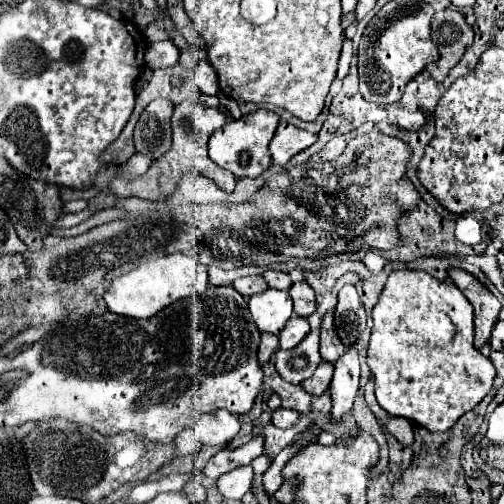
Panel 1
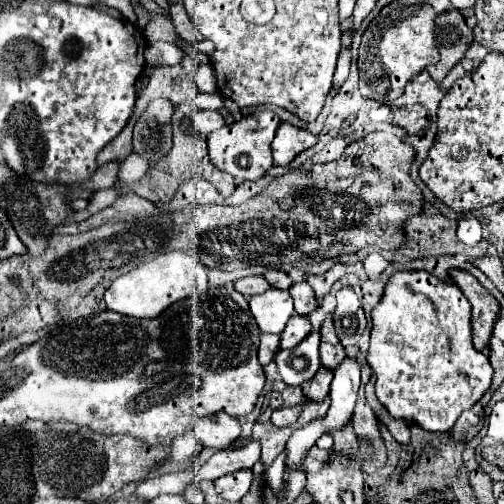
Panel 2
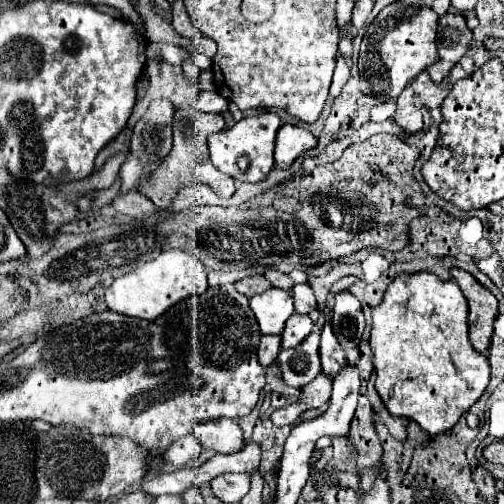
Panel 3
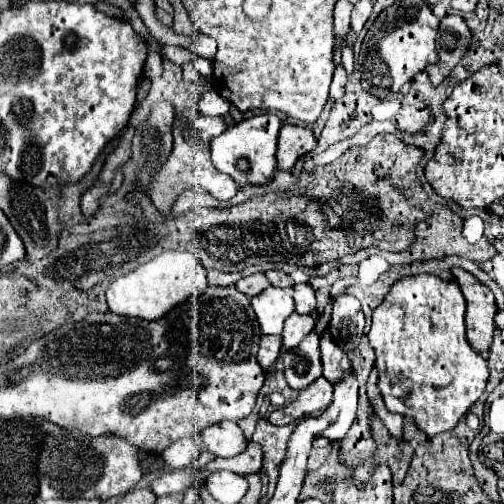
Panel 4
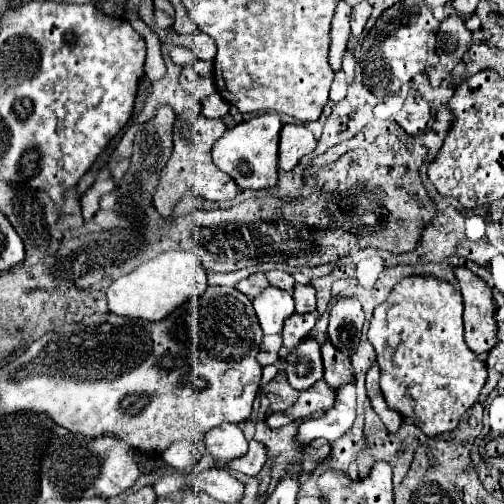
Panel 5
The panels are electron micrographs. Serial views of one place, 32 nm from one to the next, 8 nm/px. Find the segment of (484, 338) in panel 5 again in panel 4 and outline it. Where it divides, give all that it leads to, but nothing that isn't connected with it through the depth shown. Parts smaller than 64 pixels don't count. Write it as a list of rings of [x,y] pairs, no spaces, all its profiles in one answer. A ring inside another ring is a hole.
[[[452,268],[452,276],[458,282],[466,298],[466,336],[470,346],[478,354],[486,354],[492,346],[494,316],[498,312],[496,298],[482,282],[462,268]]]

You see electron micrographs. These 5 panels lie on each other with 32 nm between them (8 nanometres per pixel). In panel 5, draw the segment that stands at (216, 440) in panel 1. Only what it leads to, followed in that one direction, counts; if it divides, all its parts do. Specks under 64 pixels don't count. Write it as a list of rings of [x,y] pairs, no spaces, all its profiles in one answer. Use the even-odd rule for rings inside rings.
[[[224,422],[220,426],[214,426],[204,436],[206,450],[218,458],[218,460],[232,460],[248,452],[248,442],[238,428],[238,424]]]

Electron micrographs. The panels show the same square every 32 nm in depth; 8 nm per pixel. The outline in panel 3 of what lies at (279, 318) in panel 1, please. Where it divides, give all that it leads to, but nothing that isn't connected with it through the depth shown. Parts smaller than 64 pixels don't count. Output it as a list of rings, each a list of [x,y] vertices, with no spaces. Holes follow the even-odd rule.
[[[268,288],[266,292],[250,298],[250,308],[262,334],[282,334],[286,320],[294,314],[290,292],[280,288]]]

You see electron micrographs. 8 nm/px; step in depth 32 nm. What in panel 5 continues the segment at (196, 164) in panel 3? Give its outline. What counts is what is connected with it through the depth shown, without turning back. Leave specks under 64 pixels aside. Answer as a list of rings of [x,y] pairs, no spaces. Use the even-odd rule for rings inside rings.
[[[176,116],[174,122],[174,150],[172,156],[168,160],[168,164],[162,168],[160,172],[160,182],[156,186],[154,192],[154,206],[160,212],[160,216],[170,216],[174,204],[180,200],[180,196],[184,192],[196,192],[208,200],[232,200],[238,194],[238,186],[236,182],[220,172],[210,158],[210,150],[216,138],[220,138],[226,130],[226,124],[220,118],[206,118],[206,116],[198,116],[194,122],[190,122],[188,118]]]

